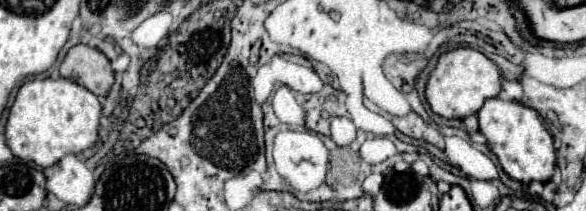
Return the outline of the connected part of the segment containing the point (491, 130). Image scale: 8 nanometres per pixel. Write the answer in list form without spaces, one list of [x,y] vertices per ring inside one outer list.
[[[496,97],[484,103],[484,107],[478,111],[478,121],[480,133],[488,139],[488,147],[498,157],[500,167],[510,179],[516,179],[520,183],[548,183],[552,179],[556,165],[552,135],[546,131],[542,119],[538,117],[538,113],[534,113],[534,109]]]

